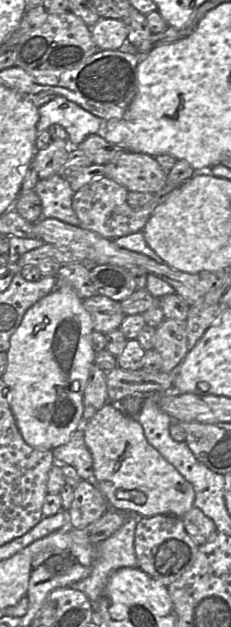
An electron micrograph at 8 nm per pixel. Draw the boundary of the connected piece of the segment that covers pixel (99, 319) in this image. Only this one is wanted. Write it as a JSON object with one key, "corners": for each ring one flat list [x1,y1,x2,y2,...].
{"corners":[[103,295,85,299,83,306,92,318,93,330,102,334,119,329,125,317,120,302]]}

